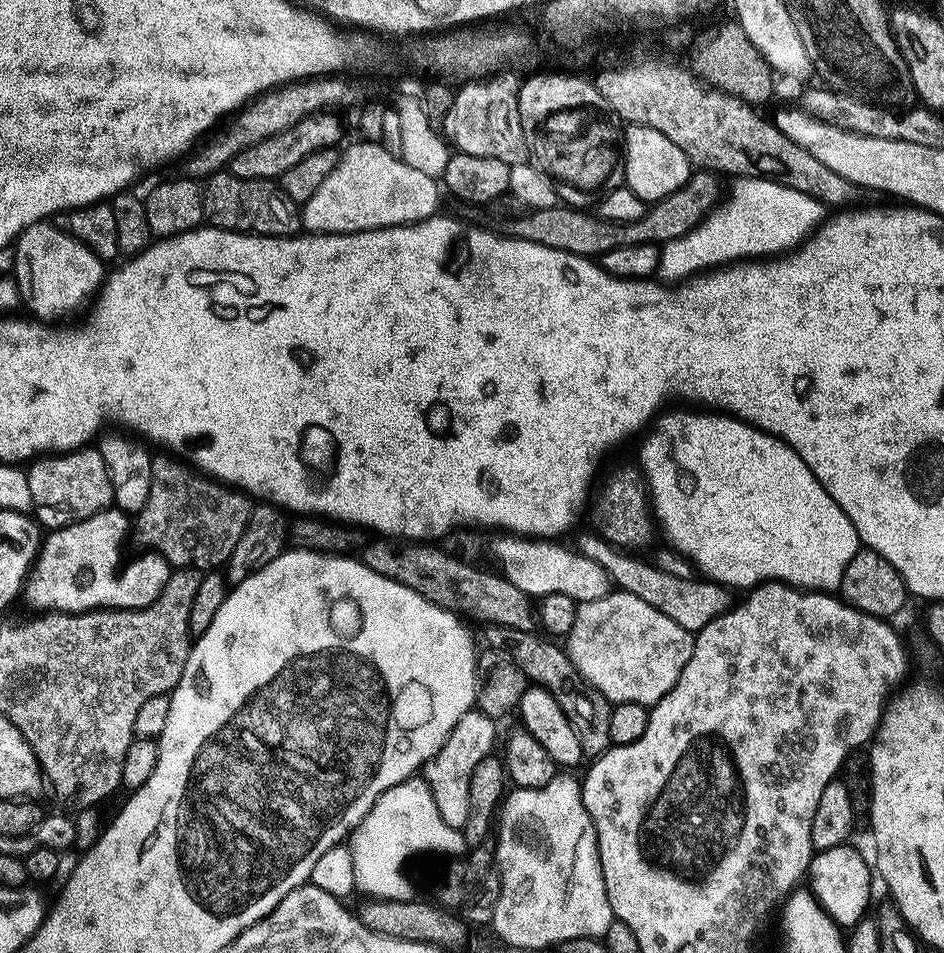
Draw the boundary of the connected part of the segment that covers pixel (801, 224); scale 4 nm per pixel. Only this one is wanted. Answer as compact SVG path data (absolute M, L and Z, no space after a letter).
M740 178L733 184L736 185L732 193L729 196L727 193L723 203L709 212L692 232L663 245L658 273L661 281L680 286L725 266L783 258L795 252L804 241L812 239L816 229L825 223L824 205L810 198L810 194L798 194L798 190L759 178Z

